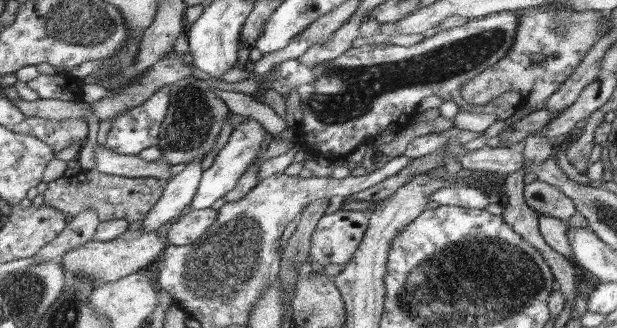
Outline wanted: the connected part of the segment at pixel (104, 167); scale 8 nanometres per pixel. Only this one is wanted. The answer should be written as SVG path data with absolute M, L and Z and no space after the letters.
M96 146L96 166L100 172L124 178L158 178L169 180L173 166L164 159L146 161L138 155L112 152L105 147Z

